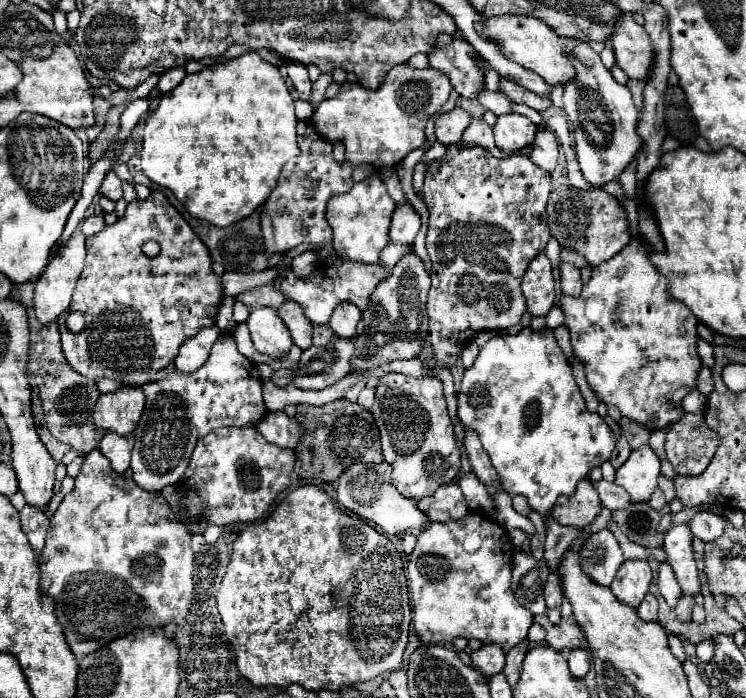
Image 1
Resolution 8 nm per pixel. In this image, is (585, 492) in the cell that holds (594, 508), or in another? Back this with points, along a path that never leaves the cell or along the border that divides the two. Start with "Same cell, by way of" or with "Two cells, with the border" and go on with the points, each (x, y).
Same cell, by way of (588, 507)

